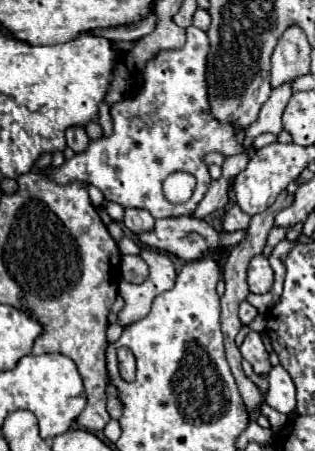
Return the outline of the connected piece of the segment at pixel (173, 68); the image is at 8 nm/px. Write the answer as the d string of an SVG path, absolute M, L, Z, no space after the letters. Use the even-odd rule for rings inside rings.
M193 25L187 27L187 43L181 49L165 49L151 57L145 63L145 79L135 87L135 95L127 95L123 101L111 105L113 133L89 141L83 153L75 153L61 167L41 169L41 175L59 185L71 181L91 183L101 189L107 201L119 203L121 207L147 209L155 219L191 217L211 185L205 155L217 151L231 157L245 151L245 129L211 115L205 79L207 51L207 33ZM177 171L191 173L197 187L189 201L173 205L165 199L161 185L167 175Z

